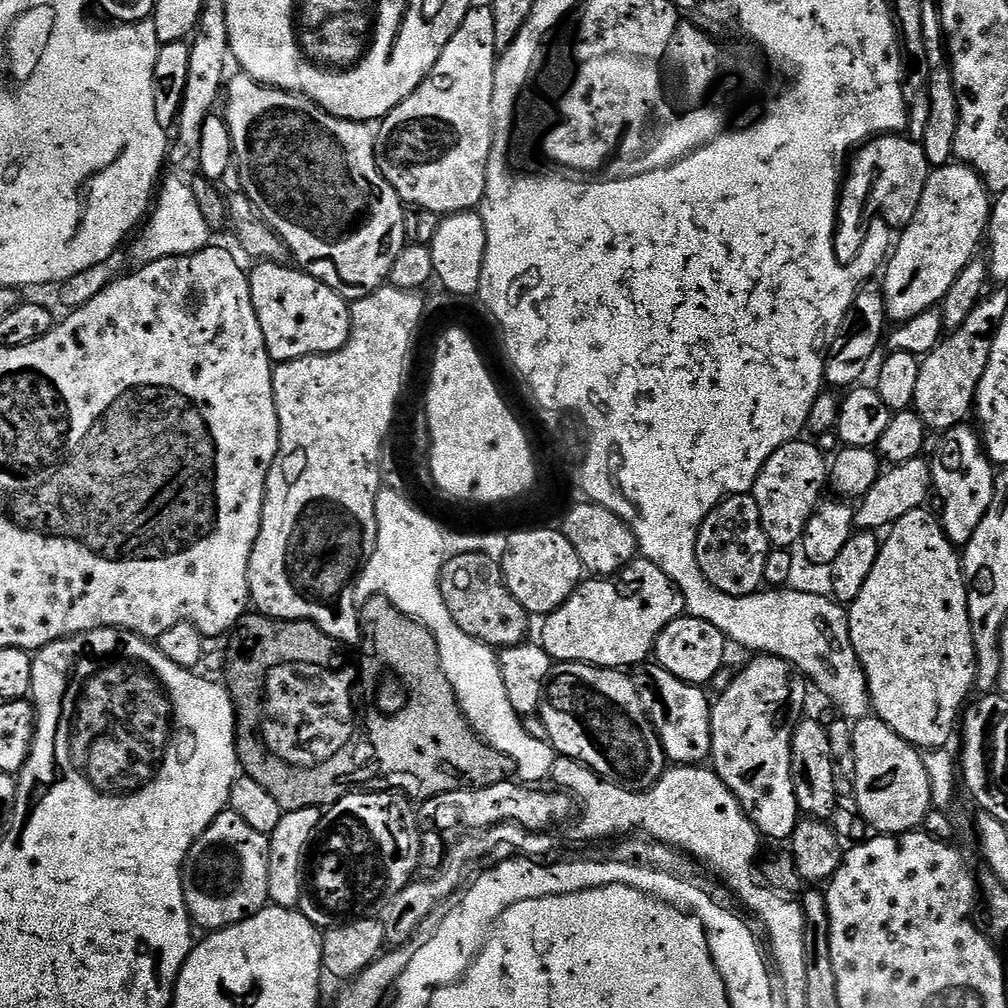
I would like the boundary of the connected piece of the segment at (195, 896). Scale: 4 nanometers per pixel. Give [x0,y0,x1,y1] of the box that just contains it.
[180,809,270,929]

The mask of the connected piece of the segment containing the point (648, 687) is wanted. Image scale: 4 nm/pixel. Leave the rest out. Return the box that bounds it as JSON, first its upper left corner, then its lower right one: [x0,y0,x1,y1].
[631,662,712,764]

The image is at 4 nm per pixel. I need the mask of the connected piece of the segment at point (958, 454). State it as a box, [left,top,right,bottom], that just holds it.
[932,423,997,546]

